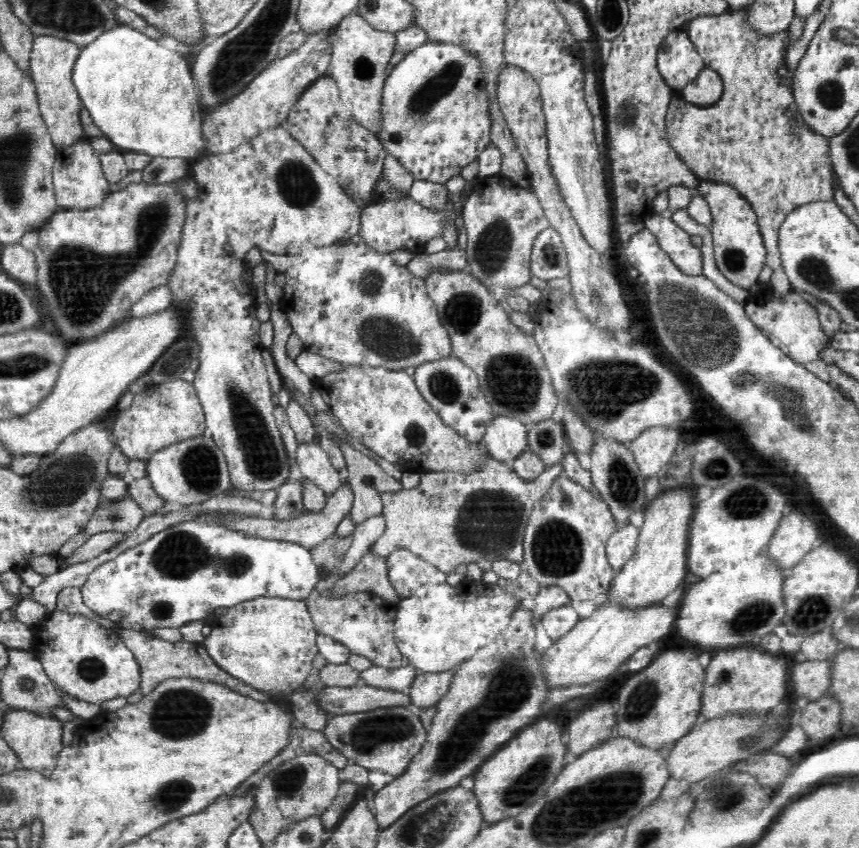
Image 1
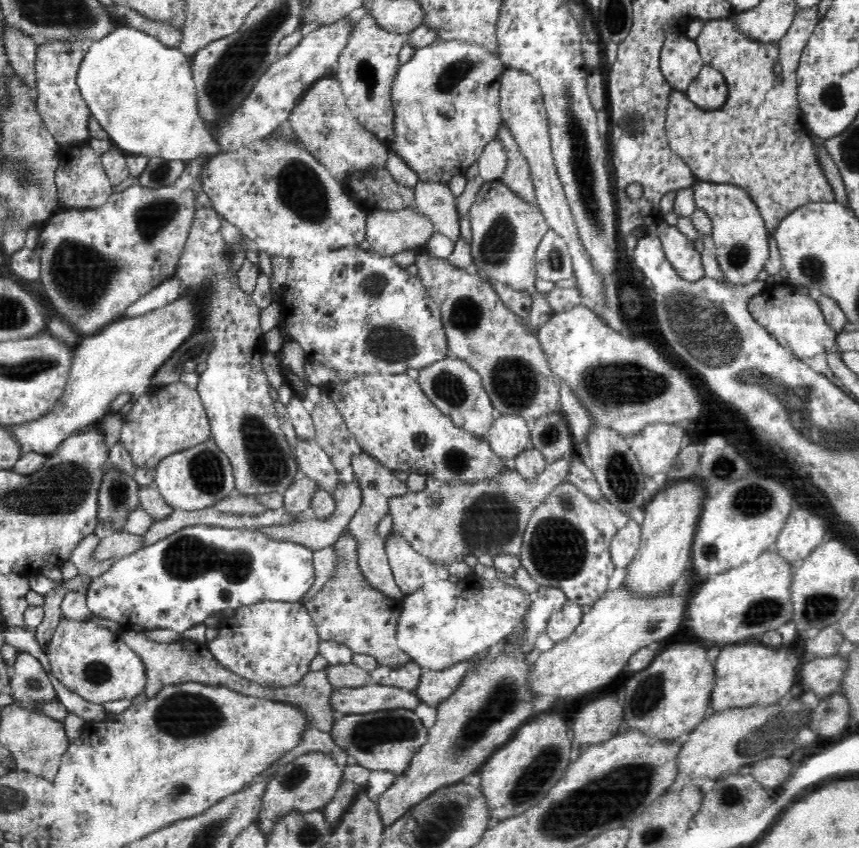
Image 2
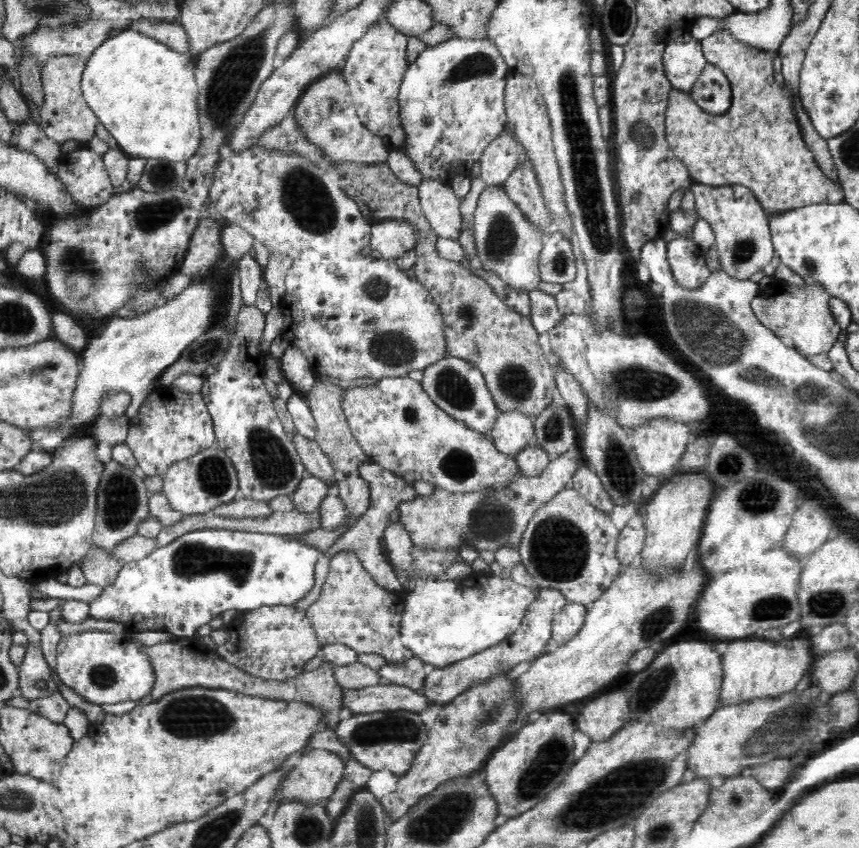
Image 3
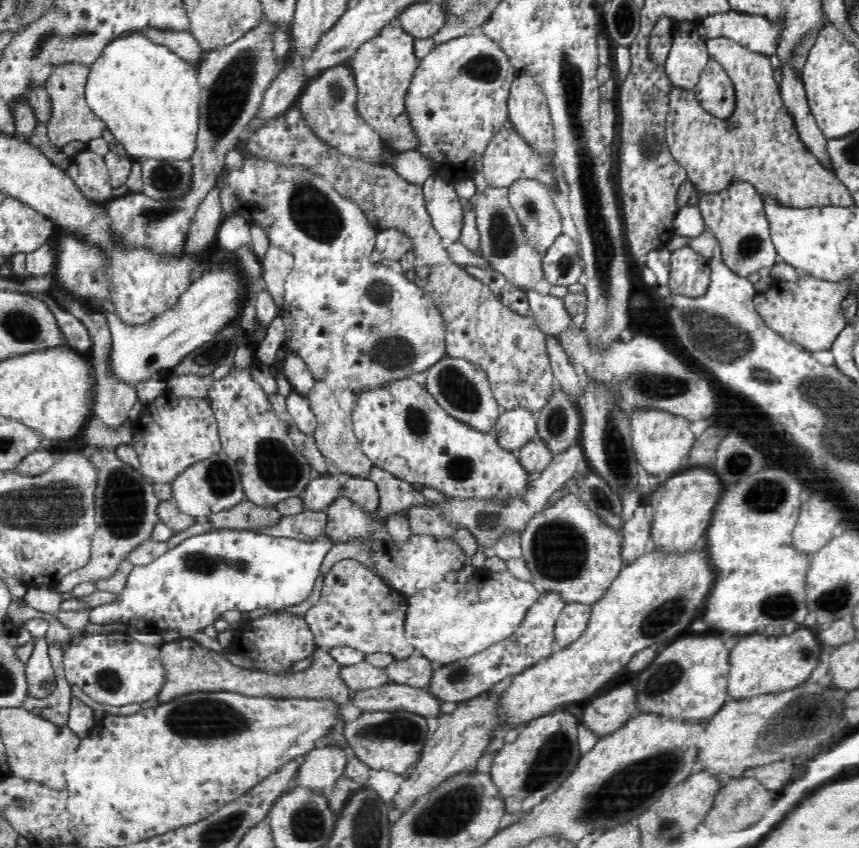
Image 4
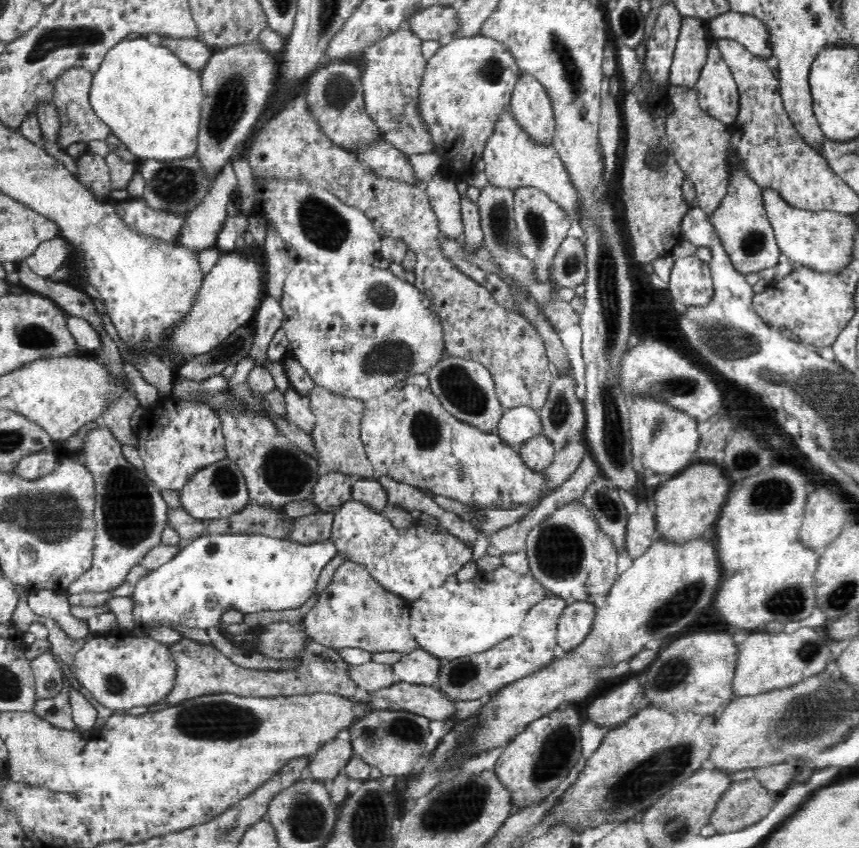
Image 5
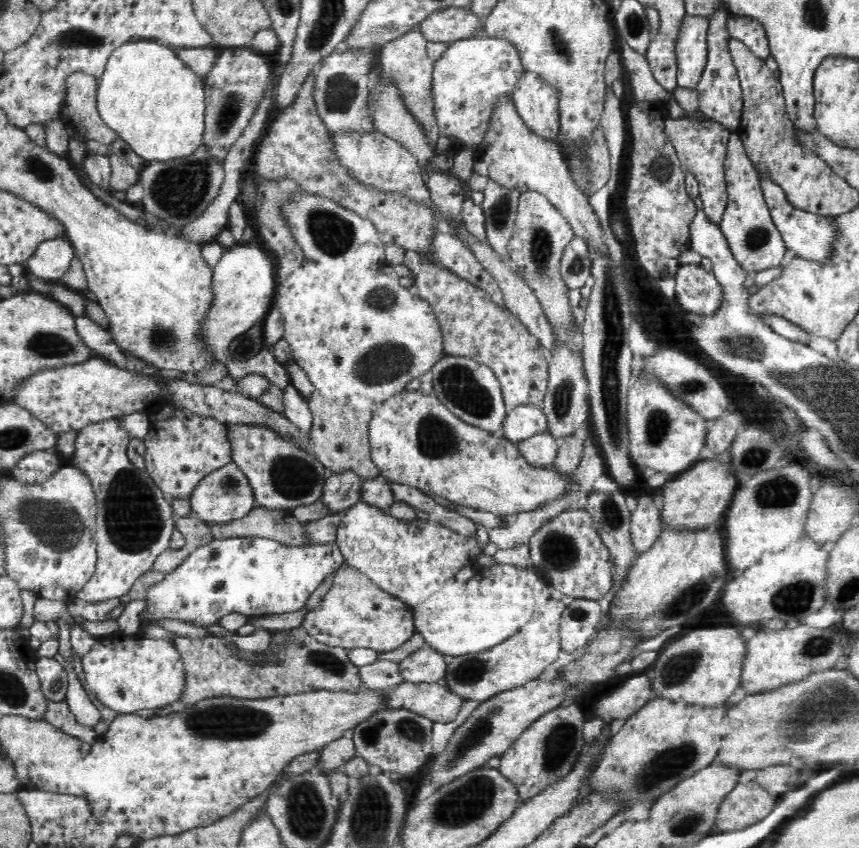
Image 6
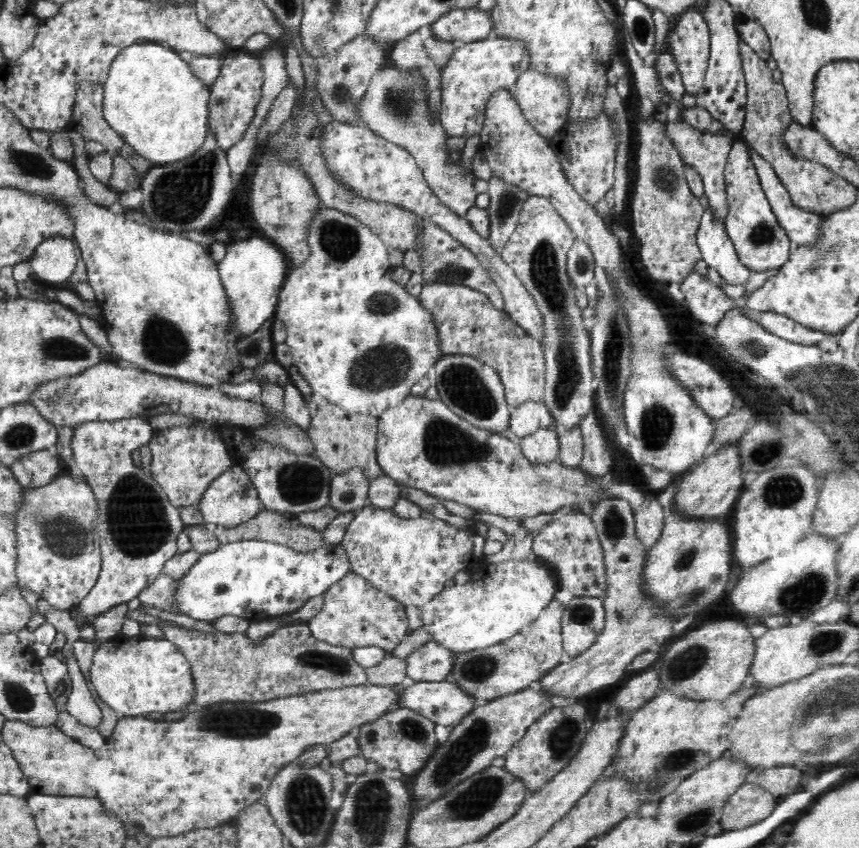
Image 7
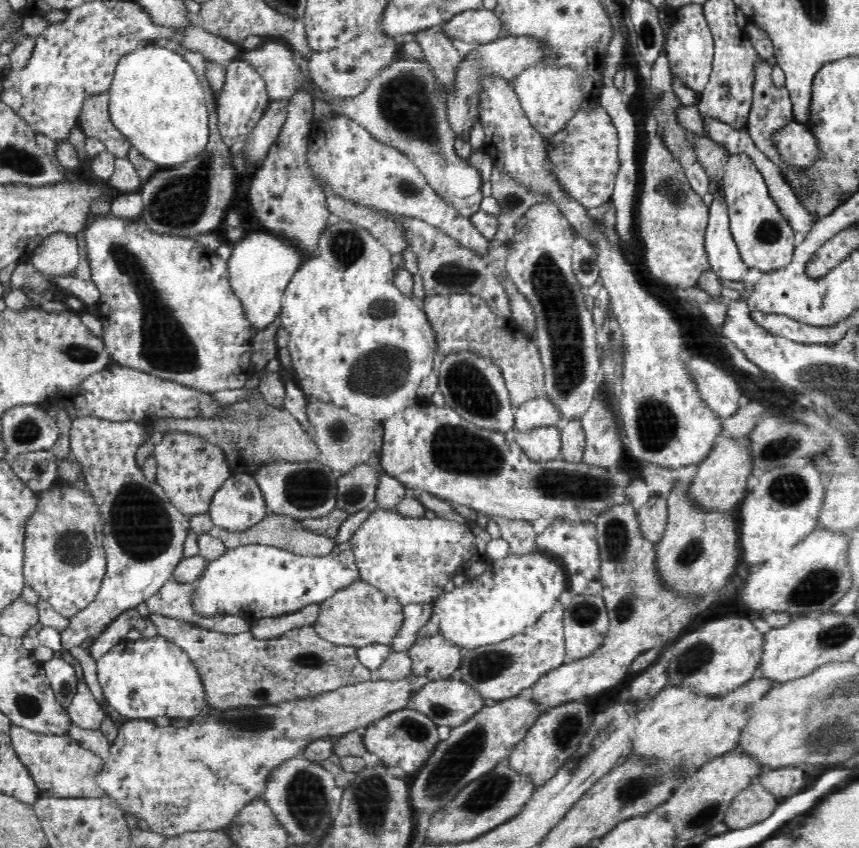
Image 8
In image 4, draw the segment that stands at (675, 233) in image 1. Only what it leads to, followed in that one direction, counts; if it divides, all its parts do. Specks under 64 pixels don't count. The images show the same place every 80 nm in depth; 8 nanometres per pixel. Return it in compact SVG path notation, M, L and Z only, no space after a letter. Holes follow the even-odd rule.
M690 245L682 246L671 253L669 284L663 292L696 298L707 292L710 280L708 259Z

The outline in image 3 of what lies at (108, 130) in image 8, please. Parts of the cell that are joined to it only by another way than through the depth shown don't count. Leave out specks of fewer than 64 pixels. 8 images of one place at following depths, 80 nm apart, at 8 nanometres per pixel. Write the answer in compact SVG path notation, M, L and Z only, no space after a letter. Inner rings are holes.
M52 57L40 73L44 98L40 110L40 122L44 132L56 143L68 140L88 142L95 135L96 124L100 123L94 111L86 104L80 81L86 64L82 57Z

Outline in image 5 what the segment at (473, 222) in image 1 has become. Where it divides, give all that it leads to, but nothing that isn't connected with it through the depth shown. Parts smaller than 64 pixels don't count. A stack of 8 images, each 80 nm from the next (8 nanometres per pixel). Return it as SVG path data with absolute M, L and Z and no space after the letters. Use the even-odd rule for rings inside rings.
M488 185L476 199L476 205L480 212L480 225L483 232L483 248L489 251L487 258L501 268L504 278L511 278L515 283L528 289L536 285L536 278L532 274L532 261L528 257L520 255L520 249L516 248L516 222L514 213L514 191L510 188L499 188Z

